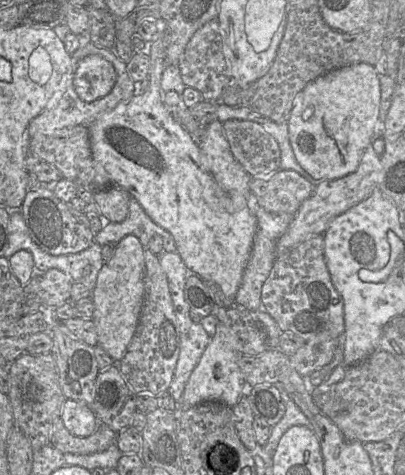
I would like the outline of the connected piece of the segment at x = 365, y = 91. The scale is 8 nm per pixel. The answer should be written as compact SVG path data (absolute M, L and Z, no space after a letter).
M367 63L325 73L295 96L287 120L289 141L298 164L315 181L339 179L356 171L374 135L380 96L378 73Z

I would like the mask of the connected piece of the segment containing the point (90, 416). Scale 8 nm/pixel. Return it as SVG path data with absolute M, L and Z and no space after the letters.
M72 399L65 401L60 418L65 428L77 437L88 437L102 425L92 408Z

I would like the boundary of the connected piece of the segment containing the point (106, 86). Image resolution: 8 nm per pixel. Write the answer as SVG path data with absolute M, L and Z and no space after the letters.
M91 54L80 60L74 71L74 89L85 102L106 96L113 88L116 73L113 65L100 55Z

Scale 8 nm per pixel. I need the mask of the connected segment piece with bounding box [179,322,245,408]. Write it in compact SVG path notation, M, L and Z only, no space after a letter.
M219 322L215 334L186 383L179 407L191 408L204 402L221 402L229 407L236 405L242 397L245 382L237 363L238 355L233 347L232 333L227 326Z

